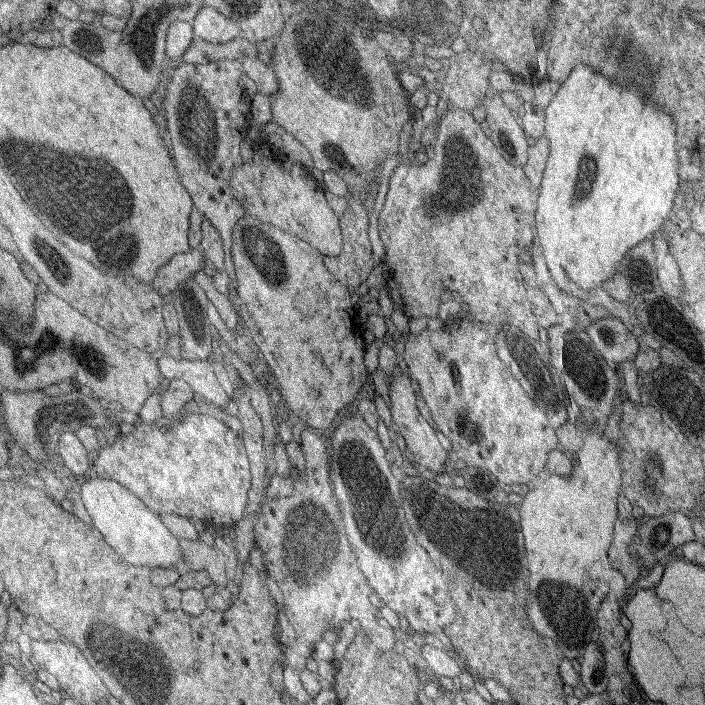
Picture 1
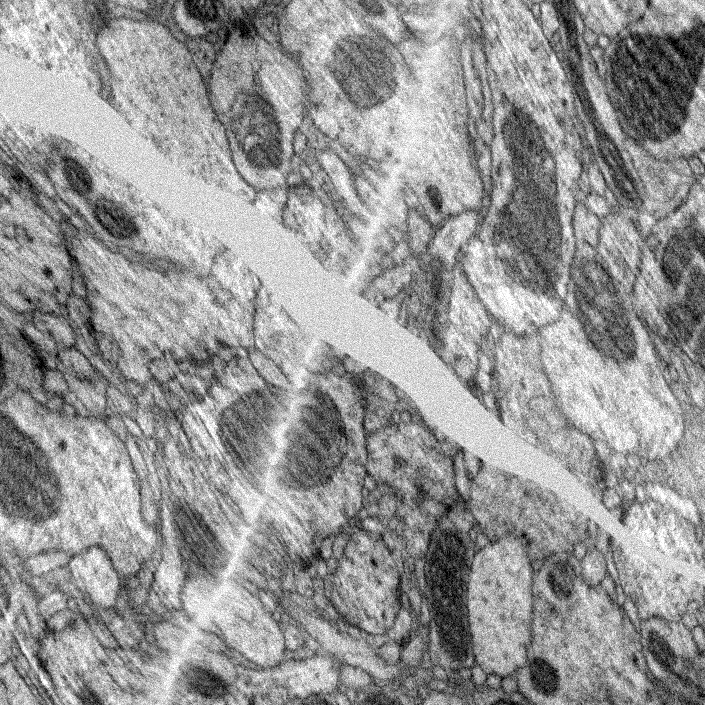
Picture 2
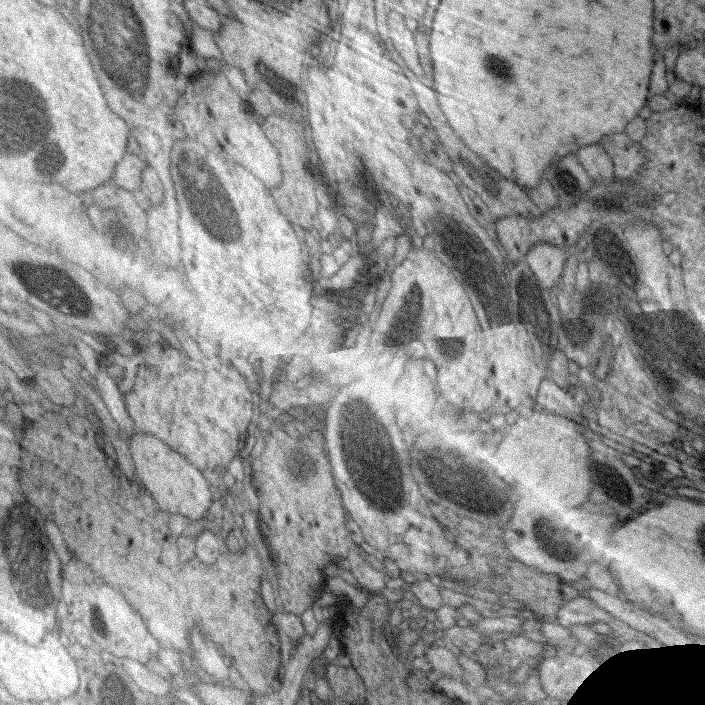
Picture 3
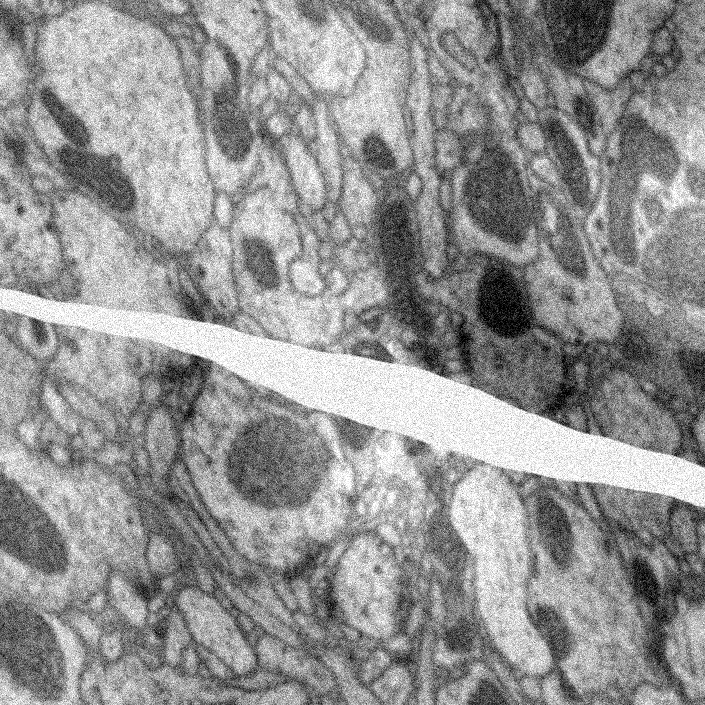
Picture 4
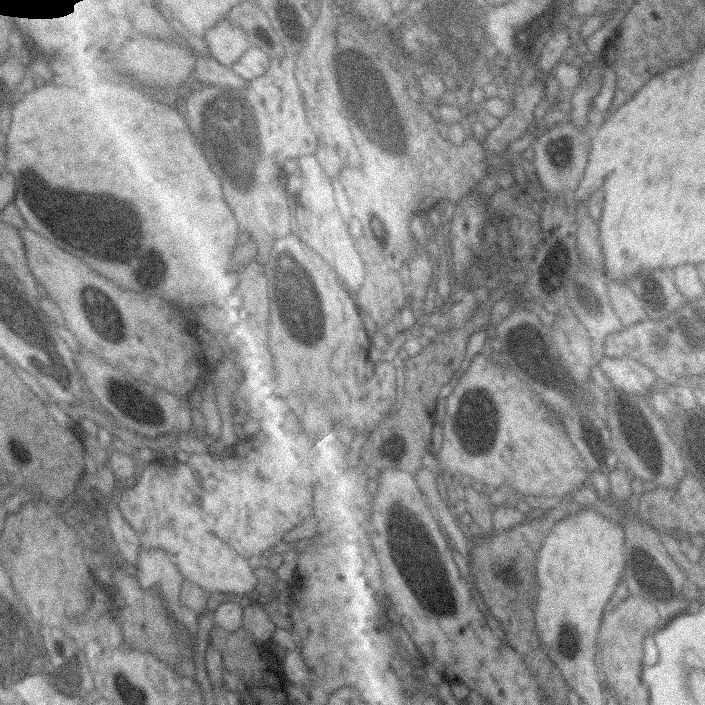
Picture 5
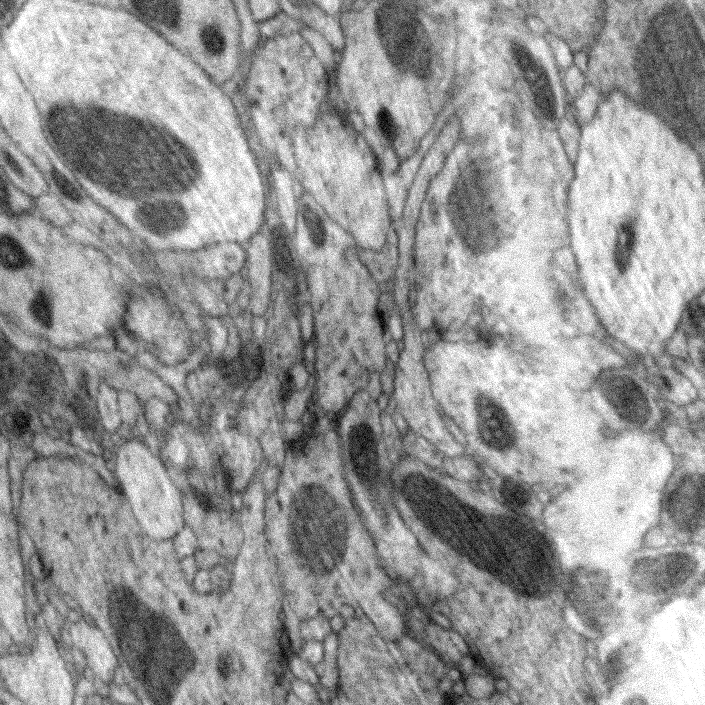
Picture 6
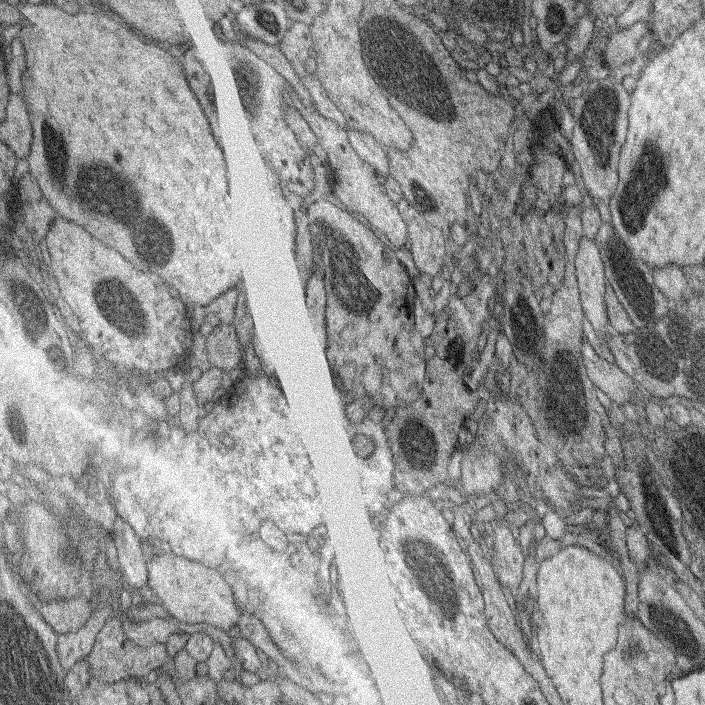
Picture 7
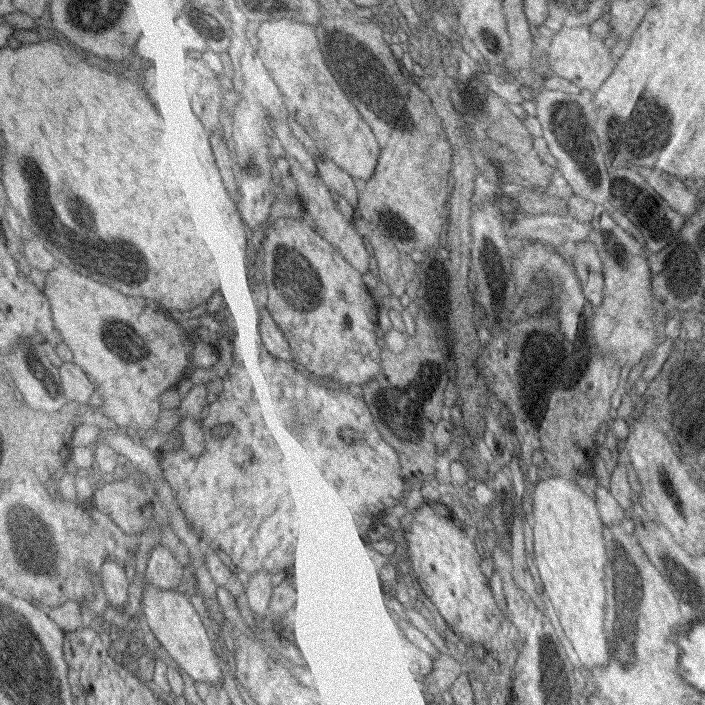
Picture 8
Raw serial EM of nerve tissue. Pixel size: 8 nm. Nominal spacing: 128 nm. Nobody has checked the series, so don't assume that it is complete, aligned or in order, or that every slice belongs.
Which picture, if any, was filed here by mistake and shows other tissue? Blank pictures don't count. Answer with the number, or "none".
none

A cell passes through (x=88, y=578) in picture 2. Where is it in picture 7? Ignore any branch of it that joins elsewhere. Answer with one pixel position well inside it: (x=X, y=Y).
(x=132, y=568)

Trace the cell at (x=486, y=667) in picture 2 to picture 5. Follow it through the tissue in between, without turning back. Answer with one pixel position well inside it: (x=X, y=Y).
(x=579, y=568)

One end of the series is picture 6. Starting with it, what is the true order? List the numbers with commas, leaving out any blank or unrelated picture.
6, 1, 3, 5, 7, 8, 4, 2

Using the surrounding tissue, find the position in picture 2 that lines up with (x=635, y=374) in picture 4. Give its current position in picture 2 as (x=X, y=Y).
(x=677, y=495)

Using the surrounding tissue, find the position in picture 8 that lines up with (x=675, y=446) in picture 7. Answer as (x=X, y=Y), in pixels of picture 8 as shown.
(x=686, y=368)

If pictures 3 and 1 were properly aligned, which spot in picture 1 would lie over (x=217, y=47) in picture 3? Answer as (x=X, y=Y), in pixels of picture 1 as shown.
(x=284, y=131)

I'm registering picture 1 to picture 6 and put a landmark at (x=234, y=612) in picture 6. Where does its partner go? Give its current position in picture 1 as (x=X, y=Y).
(x=238, y=625)

